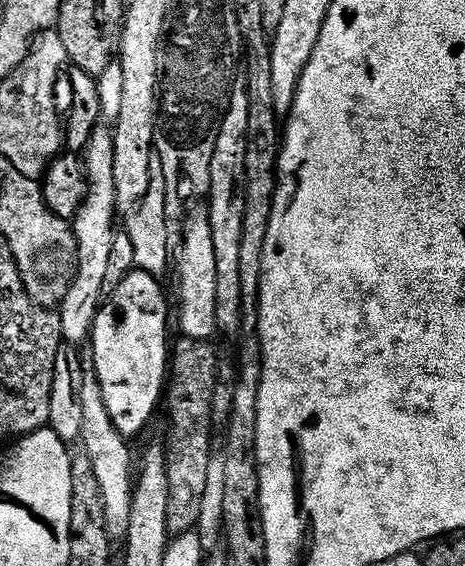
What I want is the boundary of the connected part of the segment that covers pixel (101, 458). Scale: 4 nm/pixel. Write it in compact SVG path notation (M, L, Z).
M82 357L85 375L82 380L82 432L80 442L82 453L90 460L94 468L94 477L100 489L99 509L102 511L102 529L109 539L123 540L130 532L130 508L134 489L134 462L129 439L123 438L106 412L100 381L95 376L96 369L91 357Z

